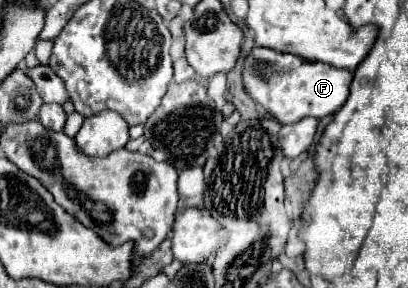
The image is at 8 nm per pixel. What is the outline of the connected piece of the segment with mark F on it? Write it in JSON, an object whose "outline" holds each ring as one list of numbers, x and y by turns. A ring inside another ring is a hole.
{"outline":[[255,47,243,61,243,87,249,97,265,107,281,125,297,123,305,117,327,117,337,113,349,97,351,73,317,61,305,61,293,53,281,53,269,47]]}

